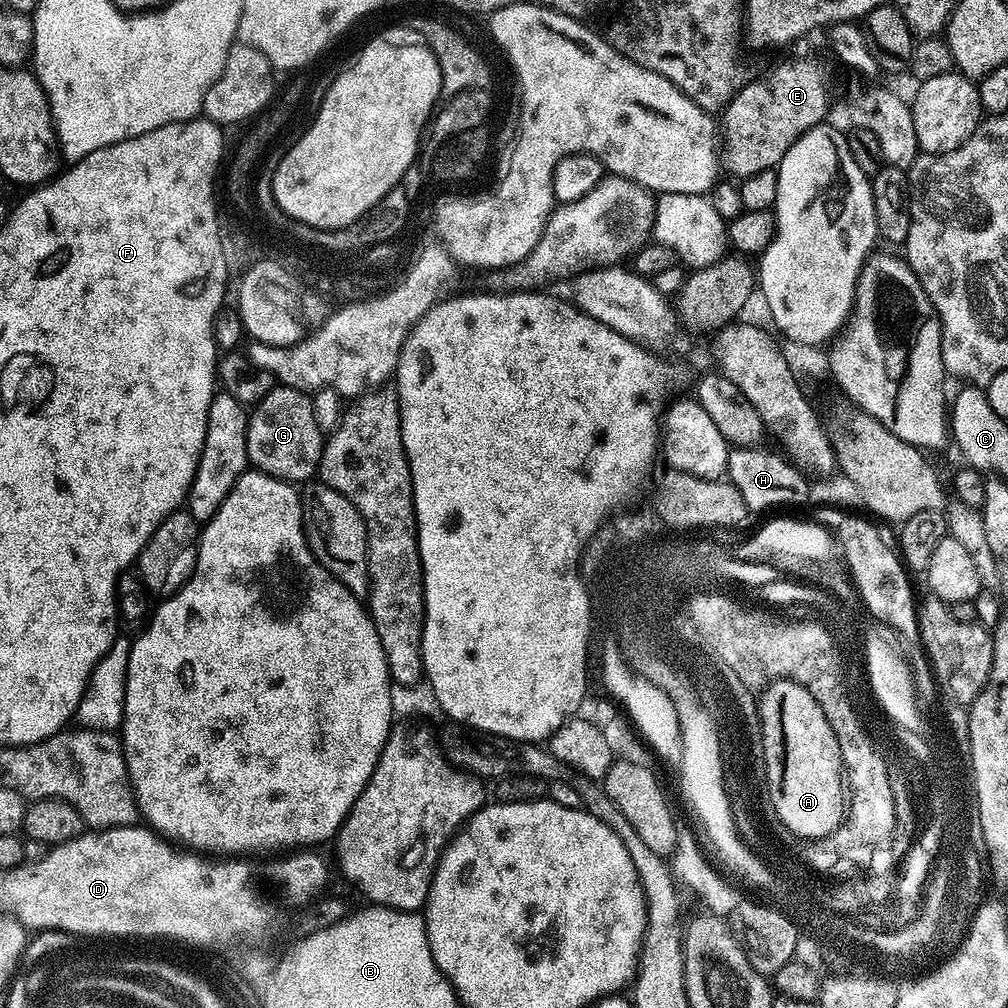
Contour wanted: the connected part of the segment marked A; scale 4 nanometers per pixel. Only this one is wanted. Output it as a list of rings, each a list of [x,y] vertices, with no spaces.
[[[772,680],[759,693],[761,742],[770,799],[778,818],[793,837],[820,840],[846,820],[846,780],[842,775],[838,738],[803,684]]]

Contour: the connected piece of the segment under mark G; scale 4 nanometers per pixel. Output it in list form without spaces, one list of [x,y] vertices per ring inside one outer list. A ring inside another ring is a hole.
[[[277,386],[251,409],[248,418],[248,462],[257,472],[279,480],[308,482],[317,475],[325,433],[314,422],[312,396],[296,388]]]

